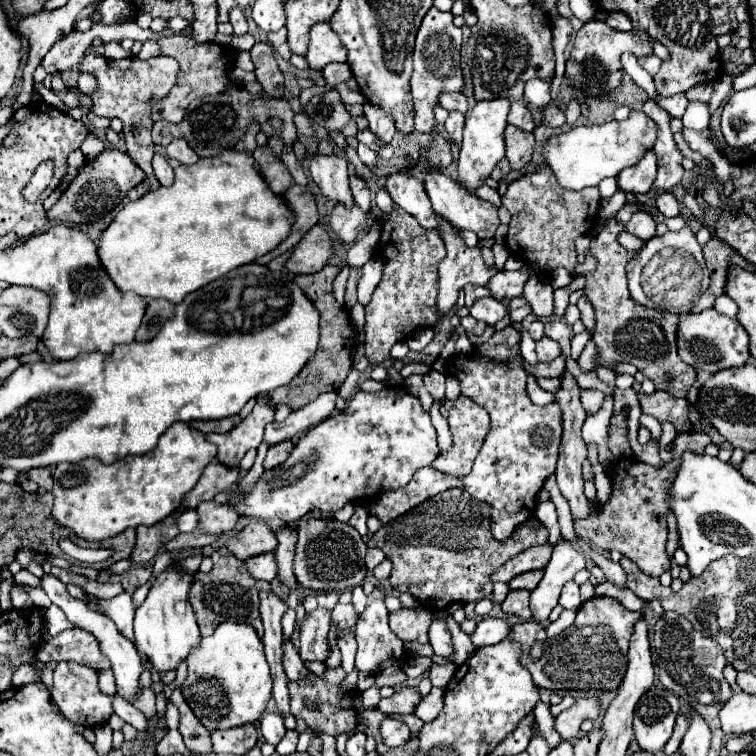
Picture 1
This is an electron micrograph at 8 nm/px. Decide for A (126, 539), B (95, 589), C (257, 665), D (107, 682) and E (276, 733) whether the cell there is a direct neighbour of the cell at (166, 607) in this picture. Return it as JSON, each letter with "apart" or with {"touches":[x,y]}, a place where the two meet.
{"A":"apart","B":"apart","C":{"touches":[193,648]},"D":"apart","E":"apart"}

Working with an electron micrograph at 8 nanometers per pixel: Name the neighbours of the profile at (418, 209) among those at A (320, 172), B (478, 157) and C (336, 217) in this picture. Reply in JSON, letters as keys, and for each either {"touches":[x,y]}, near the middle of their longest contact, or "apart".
{"A":"apart","B":"apart","C":"apart"}

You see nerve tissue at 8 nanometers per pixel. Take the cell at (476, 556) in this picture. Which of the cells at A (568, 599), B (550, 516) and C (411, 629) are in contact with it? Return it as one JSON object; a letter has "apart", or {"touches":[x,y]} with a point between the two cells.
{"A":"apart","B":{"touches":[545,529]},"C":{"touches":[426,608]}}

